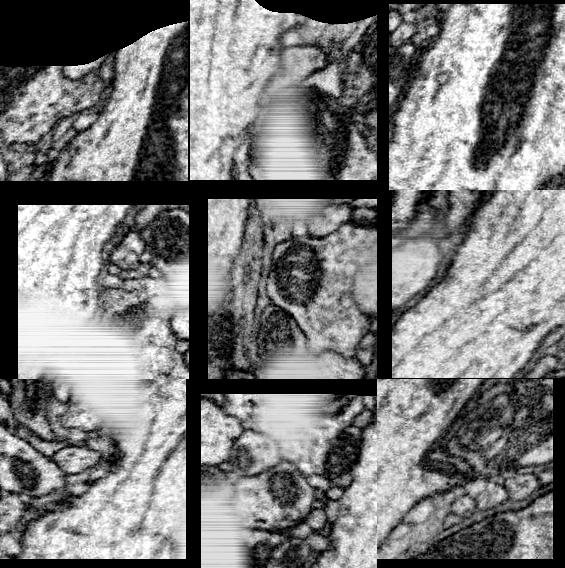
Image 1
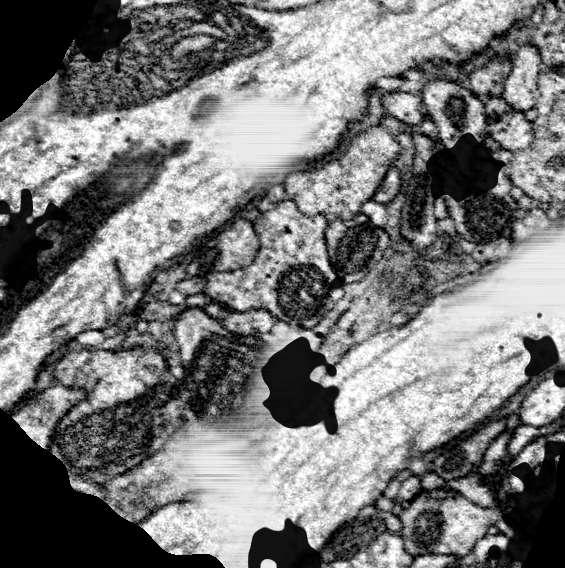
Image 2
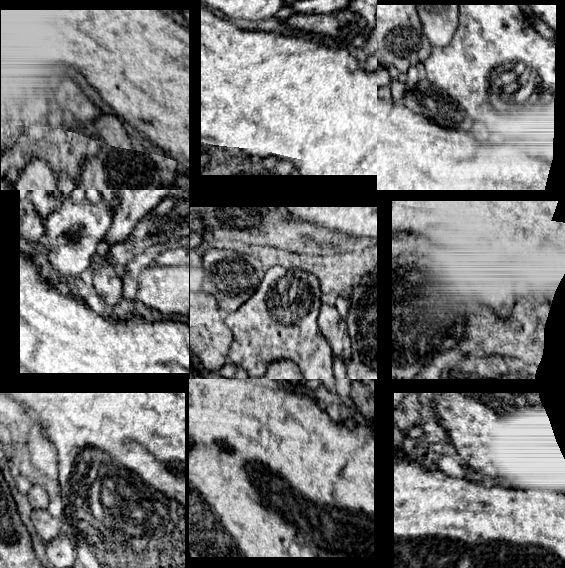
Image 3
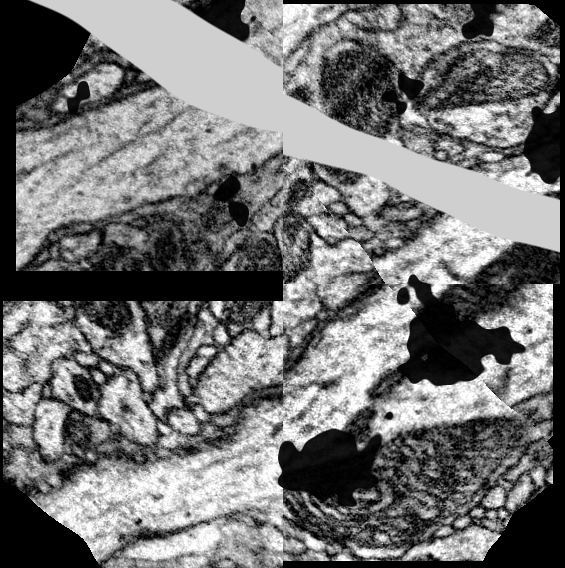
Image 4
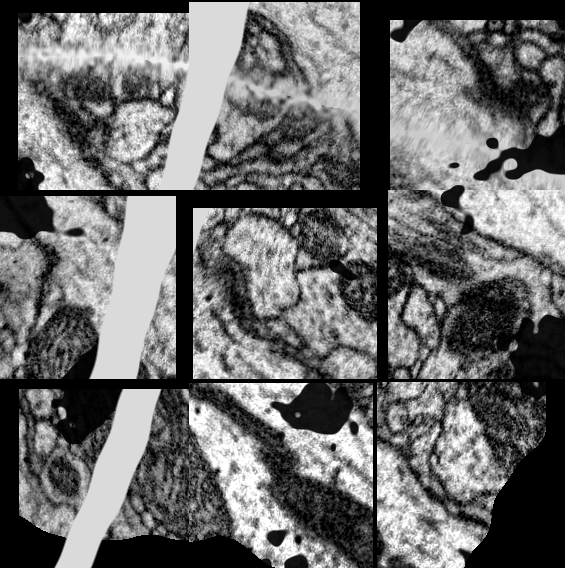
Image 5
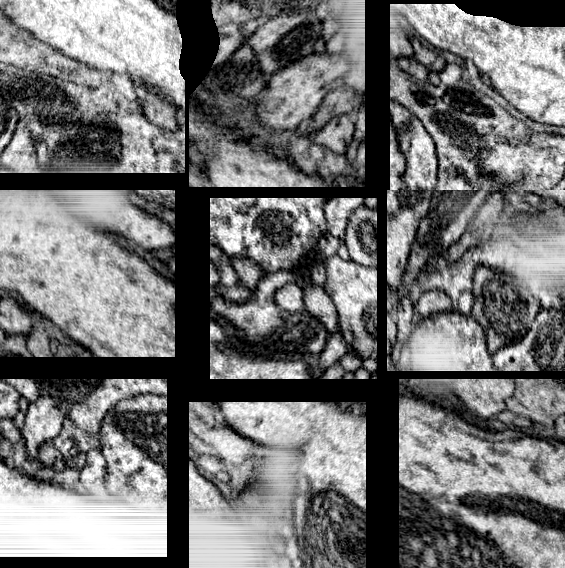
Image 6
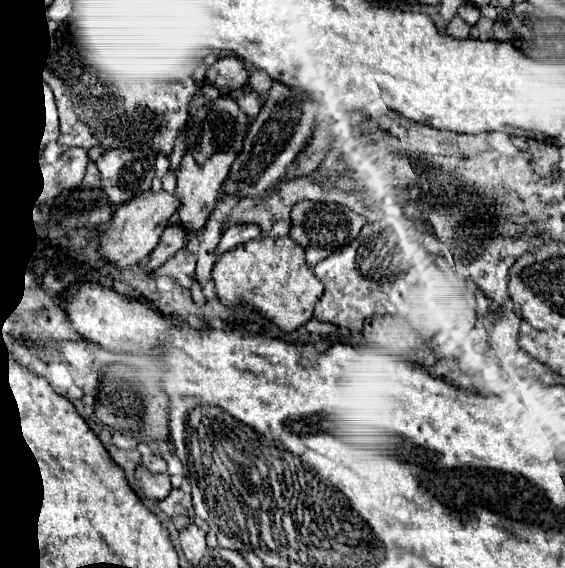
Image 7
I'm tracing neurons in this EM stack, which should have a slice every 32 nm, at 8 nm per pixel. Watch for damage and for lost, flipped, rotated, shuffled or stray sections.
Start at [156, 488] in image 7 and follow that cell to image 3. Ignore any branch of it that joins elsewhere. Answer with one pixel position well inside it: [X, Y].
[49, 528]

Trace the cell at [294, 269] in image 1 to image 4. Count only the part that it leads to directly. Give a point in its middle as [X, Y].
[297, 265]

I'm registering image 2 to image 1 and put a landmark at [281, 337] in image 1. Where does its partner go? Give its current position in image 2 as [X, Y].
[351, 248]

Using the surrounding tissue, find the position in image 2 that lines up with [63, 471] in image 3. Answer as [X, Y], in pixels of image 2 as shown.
[256, 12]

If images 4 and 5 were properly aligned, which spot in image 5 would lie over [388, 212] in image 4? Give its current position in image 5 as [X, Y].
[396, 405]

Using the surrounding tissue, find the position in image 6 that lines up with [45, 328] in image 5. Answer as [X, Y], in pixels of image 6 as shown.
[303, 515]

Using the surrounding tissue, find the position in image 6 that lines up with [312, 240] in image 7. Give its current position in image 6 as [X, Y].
[491, 325]

